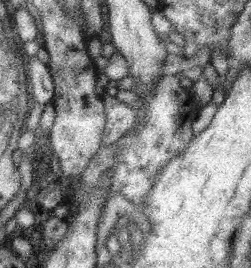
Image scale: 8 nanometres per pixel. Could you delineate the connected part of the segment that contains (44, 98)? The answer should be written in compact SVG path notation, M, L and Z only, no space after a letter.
M27 56L28 77L27 93L31 94L31 110L35 102L39 102L45 107L49 102L53 102L55 96L55 86L53 75L47 66L37 56Z

